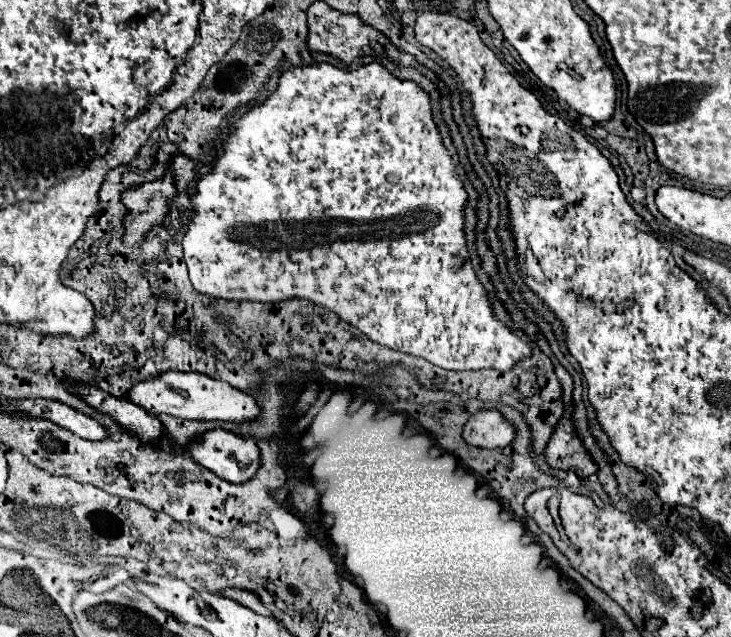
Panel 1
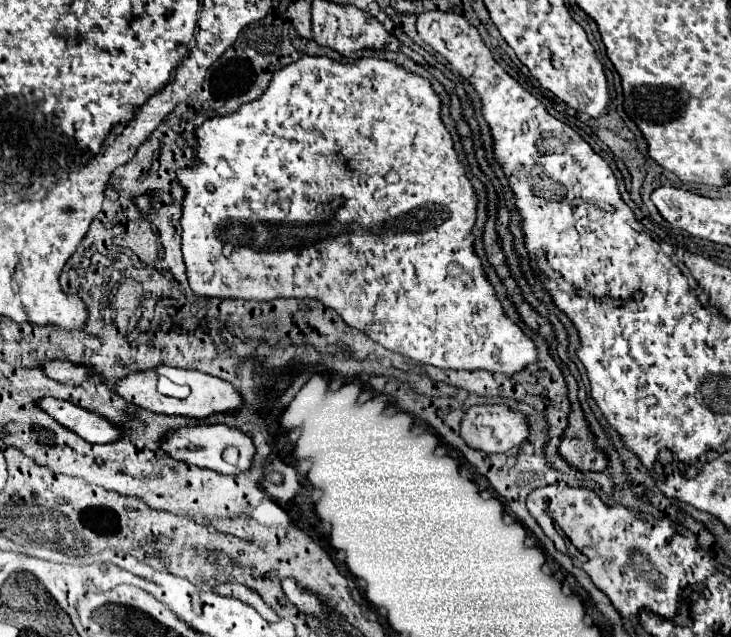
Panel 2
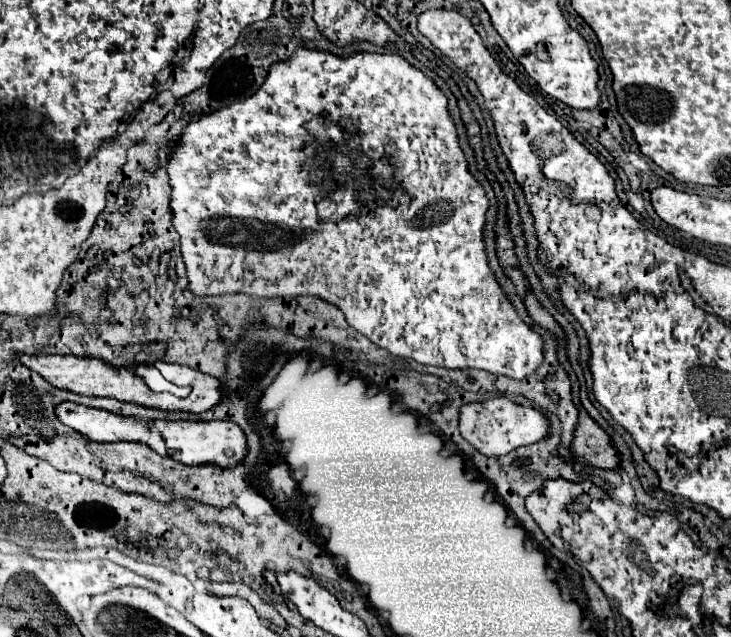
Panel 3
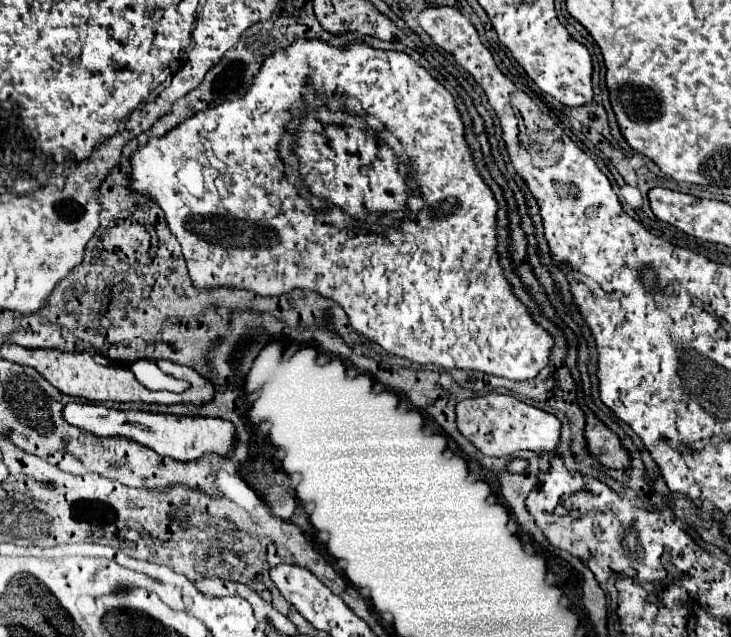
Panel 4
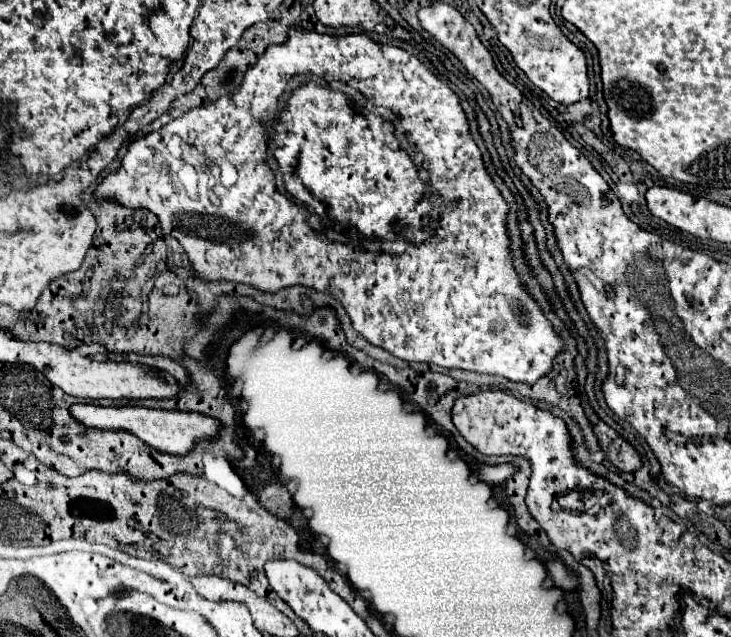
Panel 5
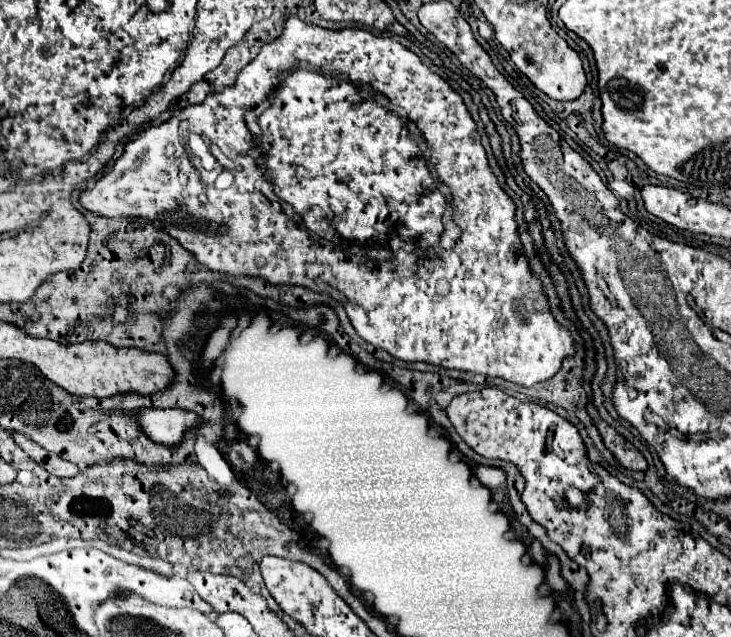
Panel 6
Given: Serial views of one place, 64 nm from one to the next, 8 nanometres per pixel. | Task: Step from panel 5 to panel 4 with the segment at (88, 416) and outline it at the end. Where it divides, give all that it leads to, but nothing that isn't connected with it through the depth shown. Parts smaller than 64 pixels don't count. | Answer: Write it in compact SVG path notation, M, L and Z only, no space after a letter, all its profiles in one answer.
M70 402L64 408L64 420L76 428L82 428L94 436L124 436L132 438L160 456L190 462L206 452L228 454L234 444L234 424L222 418L204 416L174 416L174 414L154 414L142 410L114 410L92 402Z

